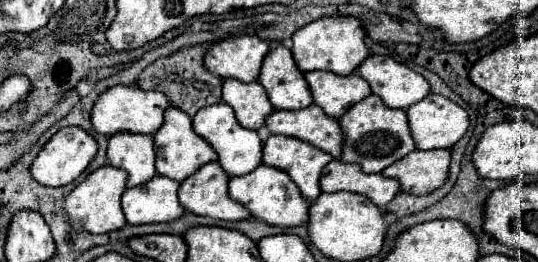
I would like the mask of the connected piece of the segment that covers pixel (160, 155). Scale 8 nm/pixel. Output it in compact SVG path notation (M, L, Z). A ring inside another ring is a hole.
M175 107L167 109L165 123L155 133L155 149L157 149L157 163L155 163L157 173L165 175L169 179L175 179L175 181L185 181L189 175L193 175L205 163L217 161L215 149L211 149L211 145L207 145L193 131L193 119L187 113L183 113L181 109L175 109Z

